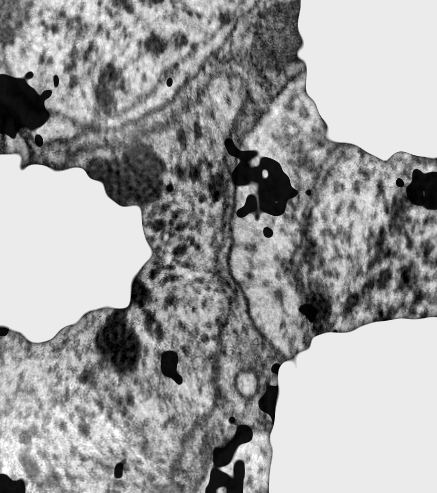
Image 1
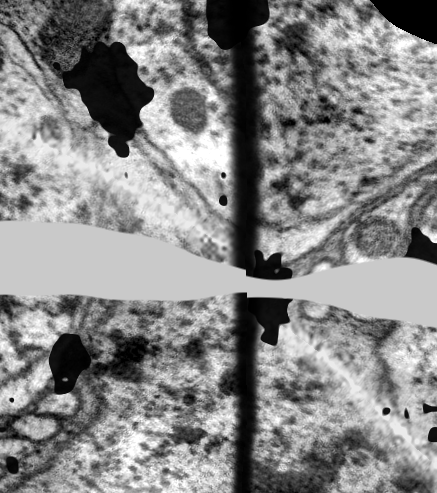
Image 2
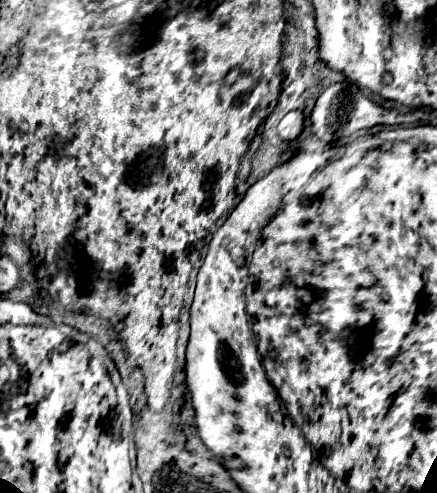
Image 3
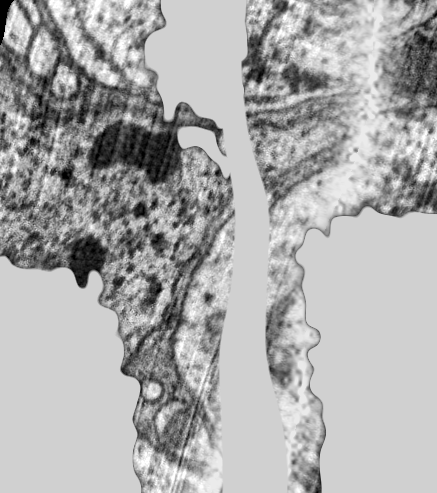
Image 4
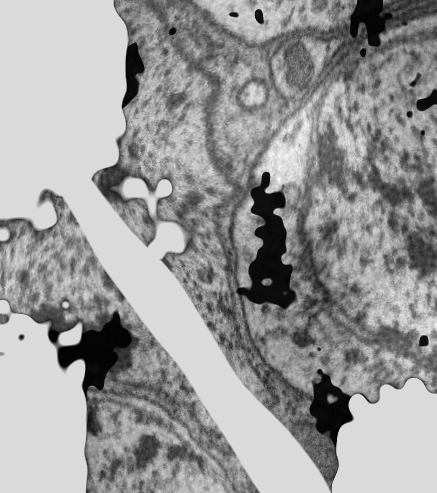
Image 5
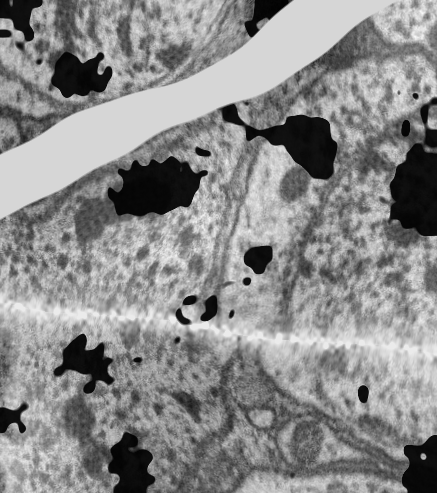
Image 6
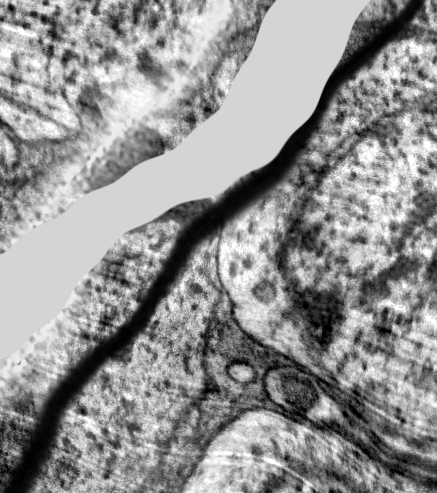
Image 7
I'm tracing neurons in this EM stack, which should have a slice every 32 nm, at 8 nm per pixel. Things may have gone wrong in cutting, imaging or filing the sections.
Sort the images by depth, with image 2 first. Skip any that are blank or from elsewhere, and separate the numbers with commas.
2, 3, 6, 4, 5, 7, 1

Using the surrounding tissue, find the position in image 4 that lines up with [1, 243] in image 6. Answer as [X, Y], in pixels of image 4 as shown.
[14, 128]

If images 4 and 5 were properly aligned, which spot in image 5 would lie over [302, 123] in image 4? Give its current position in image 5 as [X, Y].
[201, 419]

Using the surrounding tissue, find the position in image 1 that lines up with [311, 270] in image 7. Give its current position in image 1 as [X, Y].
[314, 279]

